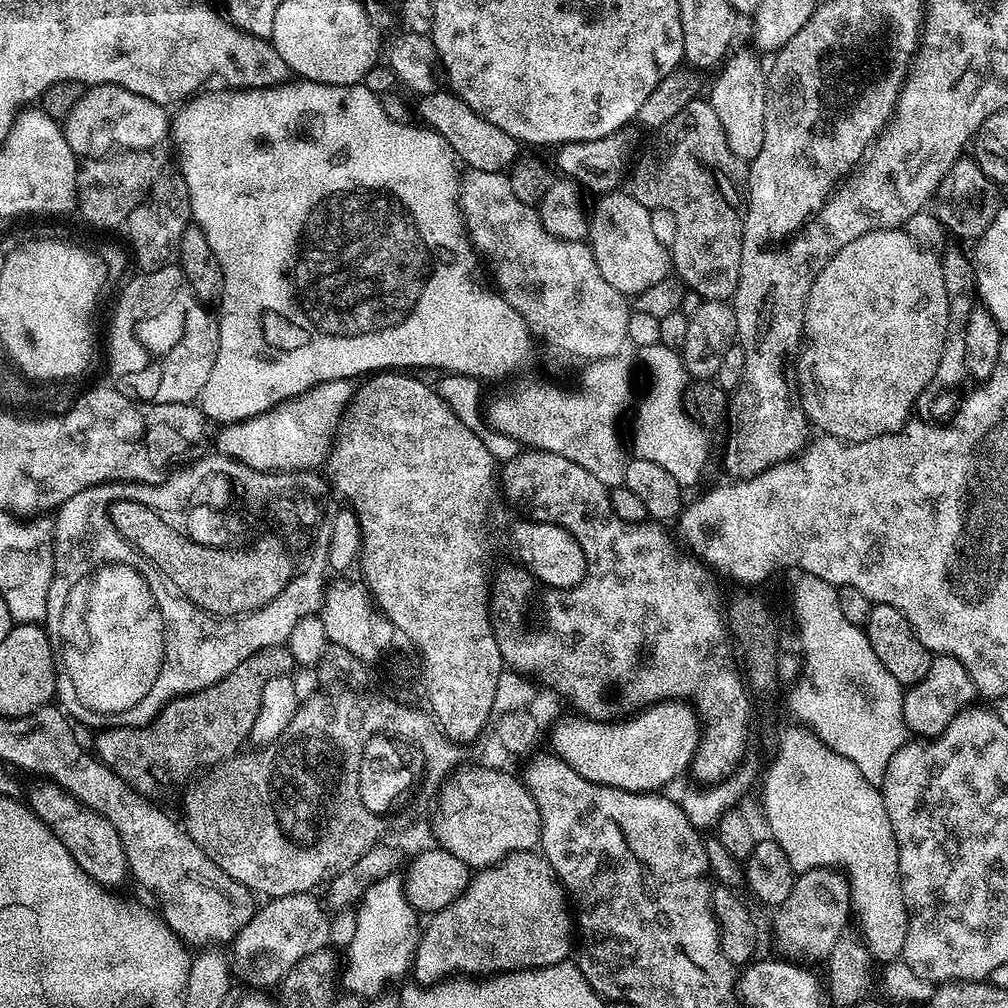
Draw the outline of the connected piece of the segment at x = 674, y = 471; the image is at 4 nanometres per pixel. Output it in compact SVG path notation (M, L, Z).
M652 396L652 404L648 404L644 412L635 409L634 420L636 433L632 436L632 444L636 447L635 455L639 459L658 462L658 466L670 470L674 482L681 486L699 482L708 464L708 432L687 415L683 400L676 404L676 396L668 396L668 400Z

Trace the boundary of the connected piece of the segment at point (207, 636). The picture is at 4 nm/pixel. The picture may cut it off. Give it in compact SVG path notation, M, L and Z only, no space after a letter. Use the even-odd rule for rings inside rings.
M108 490L79 492L78 494L74 494L74 498L70 498L65 504L60 505L54 516L55 537L52 552L56 562L56 572L59 576L62 576L62 578L60 578L58 582L52 582L49 590L49 598L62 596L62 590L68 590L68 586L78 580L78 574L86 570L88 562L92 562L92 580L80 584L80 586L74 590L74 594L72 594L72 598L70 598L70 604L48 604L47 619L49 621L52 620L50 632L54 637L54 652L56 657L55 699L58 701L59 707L63 709L77 725L85 724L86 727L92 728L91 730L143 726L151 722L151 720L156 717L157 712L159 712L169 700L175 700L178 696L187 696L190 692L202 692L207 690L211 684L216 684L218 681L227 678L240 664L240 656L236 656L236 652L232 652L232 648L224 648L224 636L229 637L229 631L227 630L225 621L208 615L198 606L192 604L187 597L181 596L173 591L168 581L161 575L159 569L153 567L144 556L124 540L122 534L118 532L114 526L114 522L111 520L110 510L113 501L113 493L111 491L108 493ZM144 676L152 676L152 680L148 680L148 685L144 685Z

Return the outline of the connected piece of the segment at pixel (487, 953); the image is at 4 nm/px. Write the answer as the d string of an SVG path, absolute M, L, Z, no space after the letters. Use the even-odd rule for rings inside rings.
M539 851L516 852L501 864L496 864L493 868L481 868L473 875L472 882L464 895L447 910L438 912L427 917L428 925L423 925L420 933L420 941L416 947L416 957L412 960L410 969L411 975L416 975L415 983L420 986L431 986L441 983L459 974L464 978L484 978L489 974L499 974L502 972L521 972L523 968L545 968L554 966L558 962L569 959L568 953L568 924L570 928L570 900L564 891L564 885L556 877L556 871L550 866L550 862Z

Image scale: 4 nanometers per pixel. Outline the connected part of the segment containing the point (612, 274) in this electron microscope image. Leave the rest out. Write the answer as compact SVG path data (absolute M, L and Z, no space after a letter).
M617 190L603 193L596 205L591 205L588 217L586 243L602 270L602 278L614 286L614 290L635 294L662 282L670 276L670 252L650 226L650 209L642 206L627 191Z

